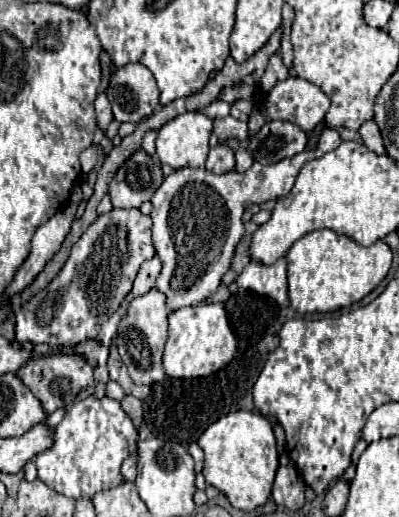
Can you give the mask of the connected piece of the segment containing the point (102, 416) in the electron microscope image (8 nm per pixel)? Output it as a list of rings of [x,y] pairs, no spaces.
[[[89,396],[81,402],[75,402],[63,422],[55,426],[53,448],[41,452],[35,460],[39,480],[49,488],[69,496],[69,498],[93,498],[99,490],[109,490],[119,486],[121,464],[133,452],[137,442],[137,430],[127,414],[121,410],[121,404],[111,398],[97,400]]]

